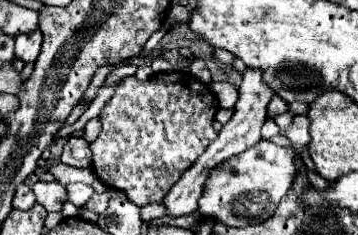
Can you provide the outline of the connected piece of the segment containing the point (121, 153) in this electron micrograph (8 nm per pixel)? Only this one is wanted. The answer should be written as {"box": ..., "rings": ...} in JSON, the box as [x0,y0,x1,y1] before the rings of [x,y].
{"box":[91,73,219,207],"rings":[[[155,73],[147,81],[139,81],[135,75],[121,79],[113,97],[99,113],[101,131],[91,143],[95,175],[107,187],[123,191],[127,199],[131,199],[131,203],[139,207],[149,203],[161,203],[163,195],[167,195],[167,191],[179,181],[183,171],[187,171],[187,167],[191,167],[191,163],[195,163],[195,159],[203,155],[209,143],[215,141],[217,133],[213,129],[213,119],[217,109],[219,103],[215,95],[191,73]]]}

